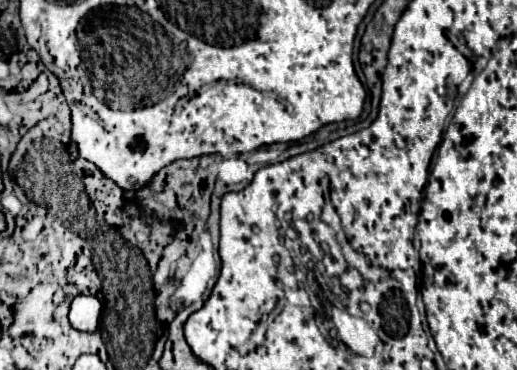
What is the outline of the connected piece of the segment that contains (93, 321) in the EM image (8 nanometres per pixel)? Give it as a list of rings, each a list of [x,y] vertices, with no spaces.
[[[76,296],[70,310],[70,324],[76,330],[96,330],[102,304],[96,296]]]

